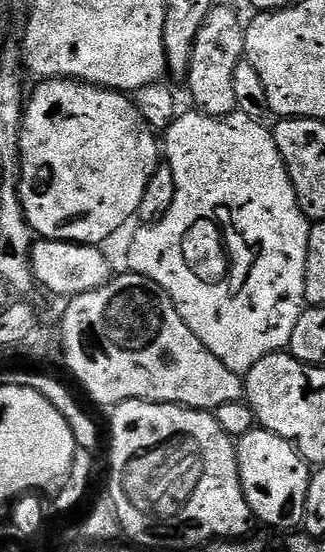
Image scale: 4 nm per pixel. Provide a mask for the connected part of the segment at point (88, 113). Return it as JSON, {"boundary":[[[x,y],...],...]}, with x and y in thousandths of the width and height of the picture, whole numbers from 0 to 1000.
{"boundary":[[[148,143],[114,152],[117,159],[95,163],[89,167],[86,178],[80,181],[80,192],[68,205],[68,239],[62,241],[62,284],[68,286],[68,326],[55,337],[55,355],[68,361],[68,377],[80,388],[80,399],[92,404],[92,413],[105,418],[108,428],[126,429],[132,433],[182,433],[200,440],[274,440],[280,444],[314,444],[323,442],[323,433],[338,433],[388,402],[403,395],[406,399],[422,391],[425,380],[431,379],[431,362],[443,357],[443,342],[455,342],[455,328],[468,321],[468,313],[492,299],[492,259],[486,259],[474,250],[480,250],[480,239],[471,230],[452,226],[443,219],[443,212],[425,201],[422,185],[397,170],[378,168],[372,165],[335,165],[329,158],[298,158],[280,150],[249,150],[240,143]]]}

